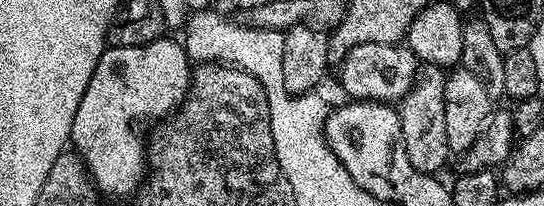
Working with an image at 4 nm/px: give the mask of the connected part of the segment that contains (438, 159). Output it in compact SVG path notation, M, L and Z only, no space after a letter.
M434 64L425 65L419 71L412 90L400 101L398 117L404 134L404 150L408 150L408 162L418 172L441 173L441 168L451 159L448 146L448 129L444 123L444 86L446 76L443 69Z

